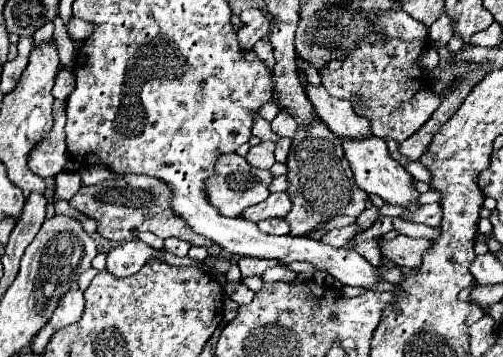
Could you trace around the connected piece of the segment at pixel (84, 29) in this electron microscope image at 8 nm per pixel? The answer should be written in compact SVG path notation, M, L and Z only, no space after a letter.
M72 16L72 18L68 20L68 24L66 24L66 30L68 30L68 36L70 36L74 42L80 42L80 40L86 40L86 38L92 34L94 26L92 26L90 22L84 22L84 20Z

